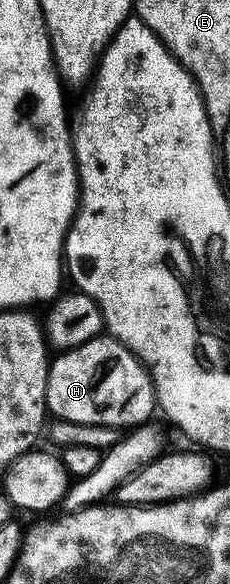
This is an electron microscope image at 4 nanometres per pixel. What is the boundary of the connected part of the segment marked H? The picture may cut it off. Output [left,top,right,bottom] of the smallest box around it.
[46,335,158,427]

